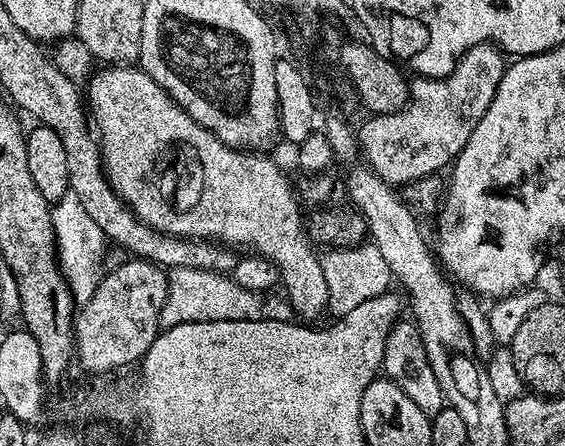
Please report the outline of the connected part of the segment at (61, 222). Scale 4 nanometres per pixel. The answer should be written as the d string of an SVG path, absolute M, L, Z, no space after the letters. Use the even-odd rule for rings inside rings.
M67 191L64 197L60 197L58 203L53 204L50 216L54 226L56 250L58 252L58 265L62 268L62 275L66 278L66 284L70 286L70 292L74 294L75 304L81 305L96 293L98 282L104 274L102 258L106 255L108 240L106 234L88 217L84 205L80 205L80 197L76 193Z

